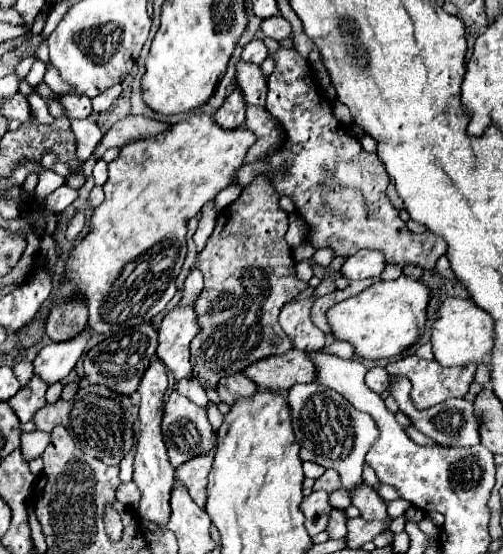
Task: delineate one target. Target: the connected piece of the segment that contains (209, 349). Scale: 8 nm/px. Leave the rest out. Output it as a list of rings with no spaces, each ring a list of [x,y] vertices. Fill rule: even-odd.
[[[256,175],[242,195],[218,213],[216,229],[200,255],[192,241],[198,221],[192,219],[188,223],[188,255],[176,277],[176,287],[182,289],[194,265],[204,273],[204,289],[196,303],[200,333],[190,345],[192,375],[202,387],[216,387],[222,377],[244,371],[262,357],[282,355],[294,347],[278,325],[278,313],[284,303],[308,289],[308,283],[296,279],[296,263],[284,239],[288,213],[278,205],[278,199],[280,195],[274,191],[272,181],[266,175]]]

